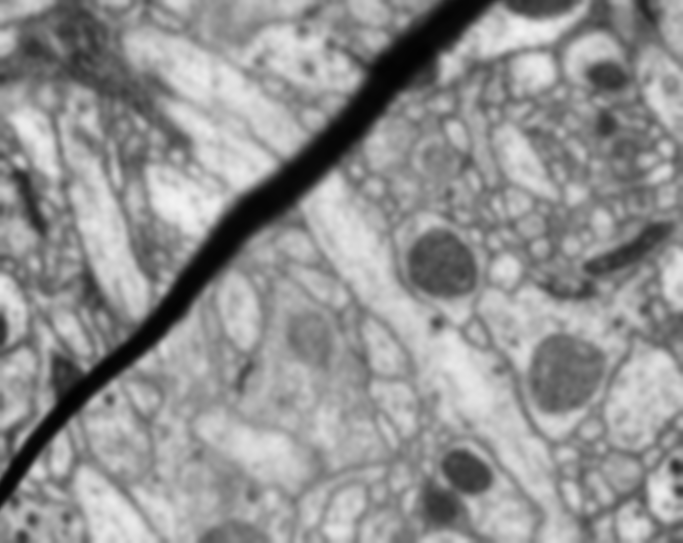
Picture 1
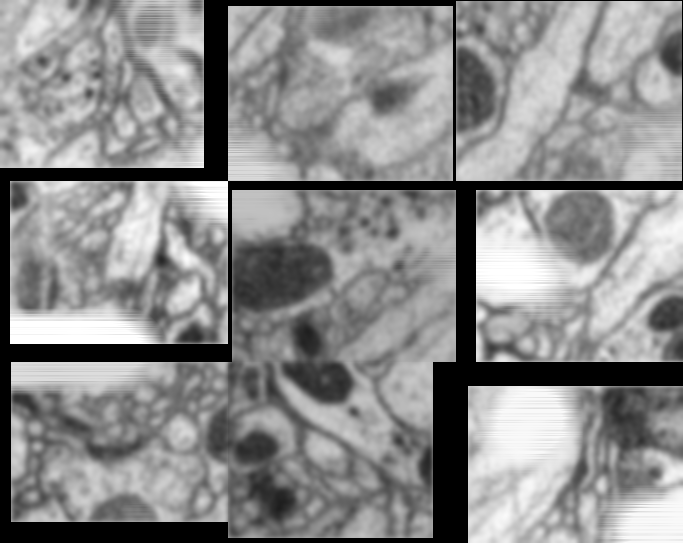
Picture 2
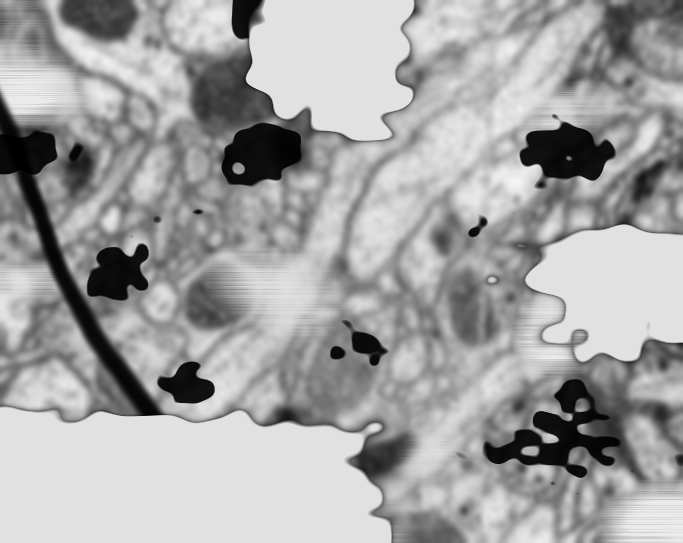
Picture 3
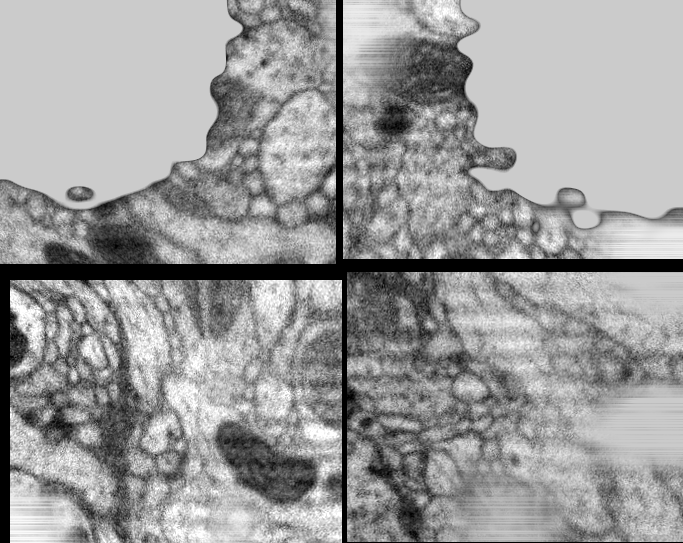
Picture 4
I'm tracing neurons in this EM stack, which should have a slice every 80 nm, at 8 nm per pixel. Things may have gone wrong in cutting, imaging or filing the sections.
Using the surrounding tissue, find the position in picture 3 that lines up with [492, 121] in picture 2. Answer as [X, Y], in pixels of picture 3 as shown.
[249, 316]

